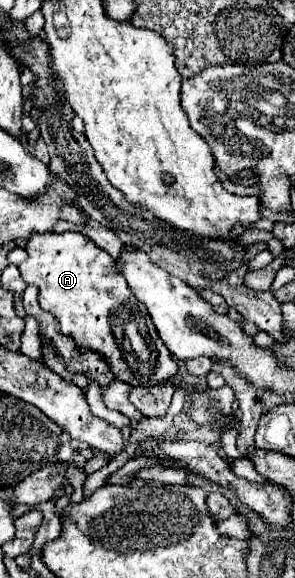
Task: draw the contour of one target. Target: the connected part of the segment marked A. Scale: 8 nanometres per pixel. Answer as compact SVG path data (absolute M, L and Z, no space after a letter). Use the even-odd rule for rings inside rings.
M50 232L32 234L26 252L28 260L20 264L24 282L38 286L40 308L50 312L58 320L60 332L64 336L70 336L76 342L78 350L98 352L108 362L112 374L128 386L152 388L178 376L178 360L172 358L170 350L166 350L152 326L148 326L146 334L146 346L152 352L148 366L144 366L142 362L134 364L136 352L126 352L126 348L118 344L118 338L114 336L116 328L124 328L128 322L150 322L150 316L130 292L128 282L114 272L114 260L108 252L98 248L88 236L80 232L64 232L62 236ZM160 372L164 378L154 380L160 376Z

